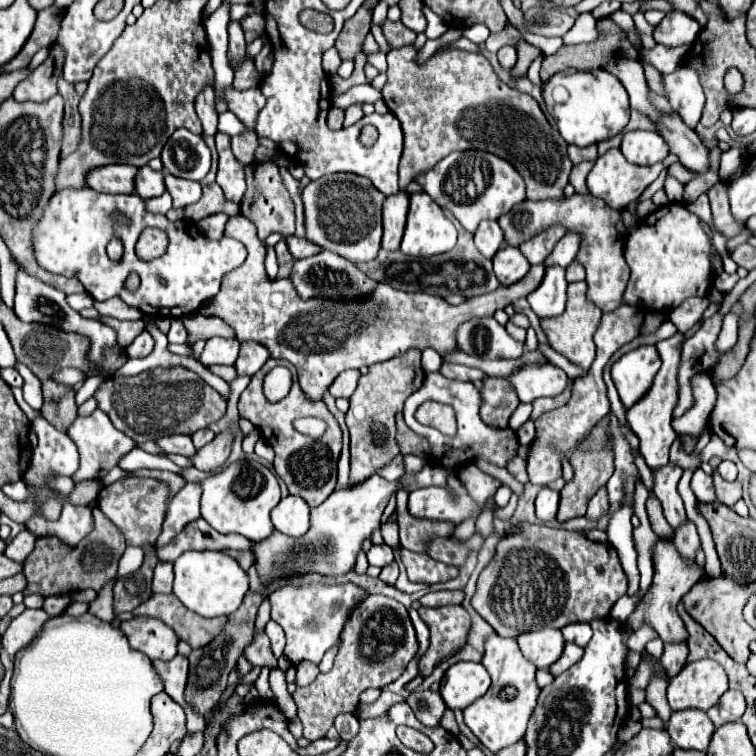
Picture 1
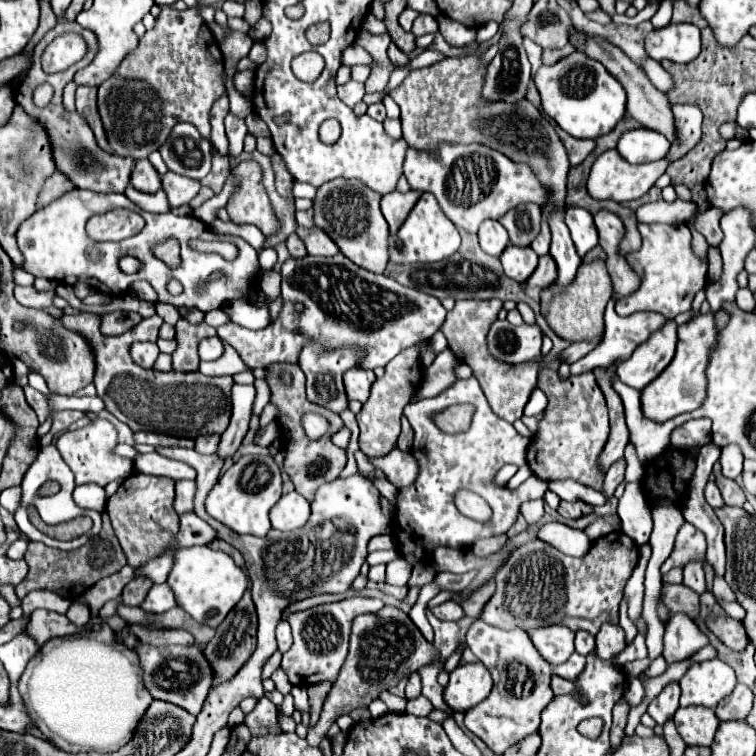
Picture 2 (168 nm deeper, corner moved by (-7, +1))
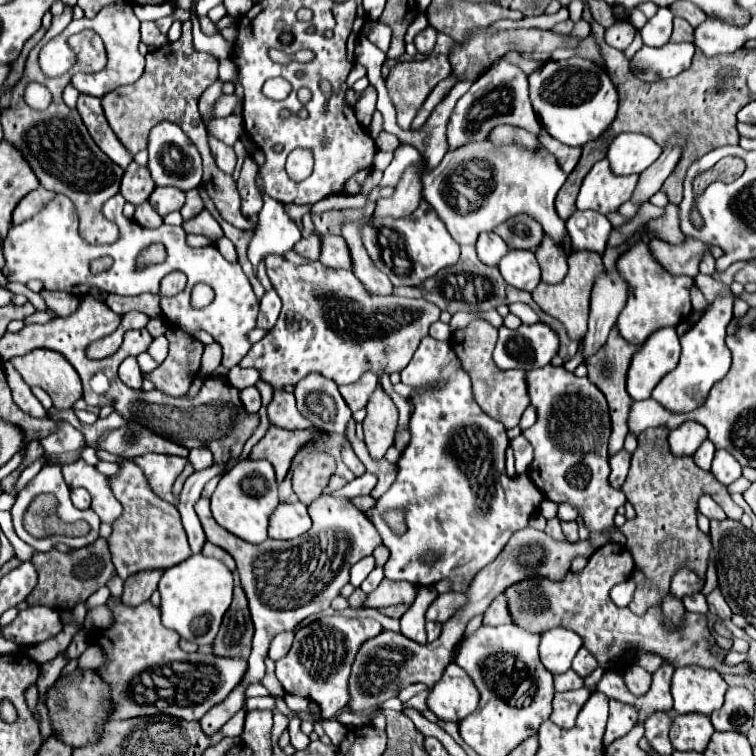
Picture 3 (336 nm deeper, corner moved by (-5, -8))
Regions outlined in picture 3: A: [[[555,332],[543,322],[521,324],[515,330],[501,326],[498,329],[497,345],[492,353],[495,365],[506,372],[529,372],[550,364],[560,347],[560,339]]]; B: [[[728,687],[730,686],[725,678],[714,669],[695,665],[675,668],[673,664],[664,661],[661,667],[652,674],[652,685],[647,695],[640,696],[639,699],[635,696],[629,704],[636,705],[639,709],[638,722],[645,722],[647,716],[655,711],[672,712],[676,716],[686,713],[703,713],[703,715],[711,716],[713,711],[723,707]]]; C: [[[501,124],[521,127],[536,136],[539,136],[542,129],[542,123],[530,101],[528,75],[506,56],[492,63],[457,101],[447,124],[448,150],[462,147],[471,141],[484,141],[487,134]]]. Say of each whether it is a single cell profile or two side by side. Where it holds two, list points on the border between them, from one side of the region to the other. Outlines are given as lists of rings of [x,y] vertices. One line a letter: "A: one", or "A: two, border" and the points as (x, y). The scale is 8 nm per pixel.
A: one
B: two, border (676, 668), (672, 673), (670, 682), (672, 711)
C: one

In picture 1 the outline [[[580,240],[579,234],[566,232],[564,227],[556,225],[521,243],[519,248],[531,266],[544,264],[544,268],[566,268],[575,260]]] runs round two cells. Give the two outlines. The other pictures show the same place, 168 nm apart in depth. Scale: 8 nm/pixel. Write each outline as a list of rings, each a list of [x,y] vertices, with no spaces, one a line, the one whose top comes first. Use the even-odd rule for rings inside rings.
[[[560,225],[552,226],[533,239],[519,245],[520,252],[526,257],[531,266],[543,264],[544,260],[556,246],[556,243],[566,235],[566,229]]]
[[[566,232],[566,235],[556,243],[547,260],[544,260],[544,268],[554,266],[566,268],[575,260],[576,252],[580,245],[581,237],[577,233]]]

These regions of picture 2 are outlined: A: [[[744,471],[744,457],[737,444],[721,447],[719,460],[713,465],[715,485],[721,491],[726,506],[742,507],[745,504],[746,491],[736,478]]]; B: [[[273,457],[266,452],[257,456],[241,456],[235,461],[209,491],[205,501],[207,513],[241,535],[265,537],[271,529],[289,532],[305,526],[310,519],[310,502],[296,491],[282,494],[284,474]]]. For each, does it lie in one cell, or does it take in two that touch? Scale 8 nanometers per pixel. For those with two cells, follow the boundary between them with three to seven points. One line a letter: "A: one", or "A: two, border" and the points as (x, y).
A: two, border (718, 460), (721, 472), (727, 477), (735, 479)
B: two, border (282, 494), (269, 510), (269, 521), (272, 528)

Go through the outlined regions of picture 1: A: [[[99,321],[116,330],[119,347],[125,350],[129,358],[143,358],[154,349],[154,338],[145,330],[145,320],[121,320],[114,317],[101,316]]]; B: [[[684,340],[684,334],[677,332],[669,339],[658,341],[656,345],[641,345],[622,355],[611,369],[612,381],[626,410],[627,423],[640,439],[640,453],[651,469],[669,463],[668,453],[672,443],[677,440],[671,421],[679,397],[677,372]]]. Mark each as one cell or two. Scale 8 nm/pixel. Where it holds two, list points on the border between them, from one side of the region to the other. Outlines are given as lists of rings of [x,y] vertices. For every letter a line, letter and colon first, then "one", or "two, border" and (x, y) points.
A: two, border (144, 330), (131, 341), (125, 350)
B: two, border (655, 345), (660, 366), (648, 390), (626, 411)

